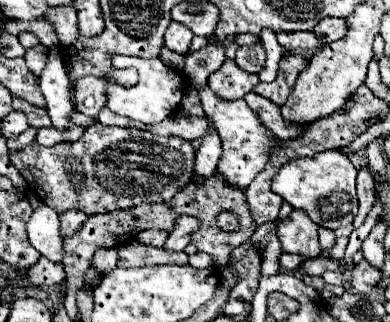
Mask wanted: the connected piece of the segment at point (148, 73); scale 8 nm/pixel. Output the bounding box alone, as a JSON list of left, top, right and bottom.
[108,54,188,124]

